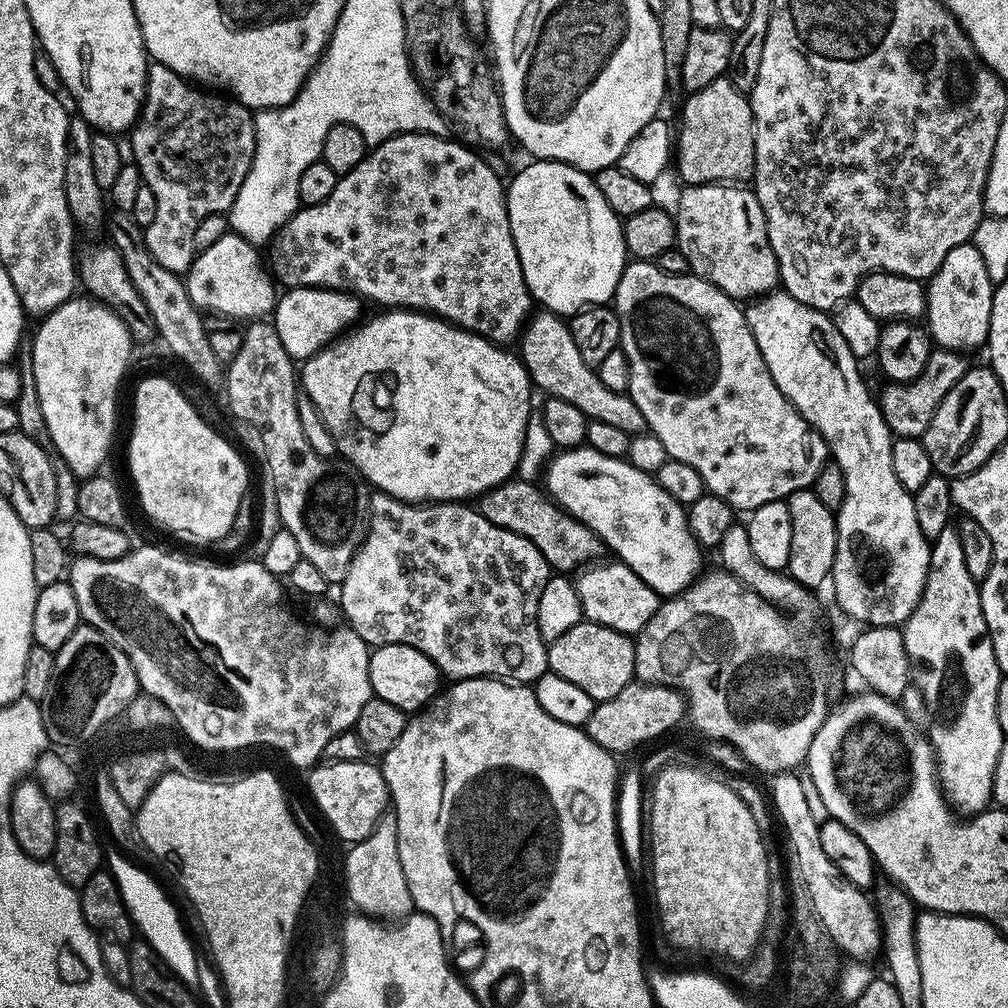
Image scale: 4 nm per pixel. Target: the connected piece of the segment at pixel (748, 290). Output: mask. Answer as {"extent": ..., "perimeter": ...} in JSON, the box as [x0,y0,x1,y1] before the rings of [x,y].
{"extent":[674,182,780,302],"perimeter":[[[732,182],[722,184],[694,184],[683,189],[680,201],[674,207],[676,247],[686,254],[691,275],[700,276],[737,302],[767,296],[780,284],[780,267],[768,237],[768,223],[755,191]]]}

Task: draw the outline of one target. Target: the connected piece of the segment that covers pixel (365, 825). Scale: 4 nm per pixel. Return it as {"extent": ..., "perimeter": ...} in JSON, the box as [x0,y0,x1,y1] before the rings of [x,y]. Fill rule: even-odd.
{"extent":[307,762,390,845],"perimeter":[[[320,762],[307,773],[308,788],[321,814],[342,839],[348,840],[349,845],[365,840],[390,804],[383,771],[368,763],[372,762]]]}

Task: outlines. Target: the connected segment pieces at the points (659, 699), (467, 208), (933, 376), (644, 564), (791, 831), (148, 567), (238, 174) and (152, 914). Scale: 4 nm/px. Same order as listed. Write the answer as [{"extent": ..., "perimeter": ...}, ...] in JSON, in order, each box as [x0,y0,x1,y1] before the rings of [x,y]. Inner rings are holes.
[{"extent":[586,682,686,752],"perimeter":[[[633,682],[626,685],[614,698],[601,700],[590,714],[586,731],[594,743],[608,752],[632,752],[647,740],[656,740],[663,732],[668,732],[680,719],[685,719],[686,701],[675,688],[664,684],[641,684]]]},{"extent":[266,132,534,345],"perimeter":[[[407,132],[390,138],[385,144],[375,145],[364,160],[358,162],[358,166],[354,166],[354,170],[337,179],[334,190],[330,190],[330,198],[301,207],[278,229],[270,241],[270,247],[267,249],[269,252],[266,252],[267,267],[281,285],[284,283],[285,289],[338,288],[341,292],[353,293],[365,301],[373,300],[376,304],[384,304],[380,306],[388,310],[427,312],[456,325],[457,328],[464,328],[467,332],[477,332],[493,344],[511,345],[511,340],[513,343],[519,337],[533,315],[534,301],[526,286],[526,278],[522,274],[522,262],[514,246],[508,221],[505,185],[503,183],[500,185],[495,170],[482,157],[475,156],[472,152],[475,151],[465,146],[459,139],[431,136],[425,132]]]},{"extent":[878,347,970,440],"perimeter":[[[937,347],[926,362],[926,370],[922,370],[916,380],[905,384],[885,383],[885,388],[878,392],[878,403],[893,437],[911,440],[923,437],[926,426],[930,426],[930,418],[934,418],[934,410],[938,410],[938,402],[942,402],[942,398],[946,398],[946,394],[950,394],[950,390],[954,390],[954,386],[967,374],[970,364],[964,359],[959,352]]]},{"extent":[542,446,702,598],"perimeter":[[[581,446],[557,451],[548,461],[542,484],[549,496],[569,512],[578,522],[585,524],[604,543],[605,549],[621,564],[630,566],[646,586],[650,586],[661,598],[677,596],[689,588],[701,575],[700,555],[702,549],[688,528],[688,513],[685,505],[674,502],[662,486],[649,473],[638,470],[627,459],[598,454],[598,450]]]},{"extent":[770,771,882,962],"perimeter":[[[795,771],[777,772],[771,777],[772,780],[772,796],[770,792],[770,804],[774,809],[775,819],[784,827],[784,832],[788,835],[788,848],[792,851],[792,856],[796,859],[796,868],[800,871],[799,883],[808,888],[810,899],[814,906],[814,912],[822,922],[822,926],[826,928],[826,932],[830,934],[830,938],[835,942],[836,947],[845,957],[851,958],[853,961],[868,962],[871,956],[881,951],[882,933],[876,915],[876,909],[873,901],[870,899],[869,893],[865,889],[858,888],[851,884],[848,879],[834,866],[834,862],[830,862],[830,858],[826,858],[826,850],[822,850],[822,838],[820,837],[820,824],[814,822],[813,815],[810,814],[809,805],[805,799],[805,793],[802,791],[802,779]]]},{"extent":[66,544,373,770],"perimeter":[[[144,544],[141,548],[133,547],[122,558],[113,560],[76,556],[71,561],[66,582],[74,590],[74,598],[78,598],[81,621],[87,627],[97,628],[106,634],[106,638],[110,638],[110,642],[114,642],[114,646],[118,646],[118,650],[130,658],[130,666],[134,666],[136,683],[142,692],[164,702],[170,708],[175,727],[180,727],[200,748],[209,748],[212,752],[228,752],[231,748],[248,748],[251,744],[269,744],[284,752],[285,758],[294,767],[308,770],[323,757],[326,742],[330,742],[334,734],[347,732],[355,725],[358,714],[362,714],[362,706],[366,706],[373,695],[370,686],[370,646],[358,635],[356,629],[341,626],[331,636],[330,633],[315,628],[320,627],[315,623],[312,625],[299,620],[284,597],[285,585],[281,577],[270,574],[270,570],[266,570],[259,559],[240,560],[237,564],[211,564],[208,560],[191,560],[188,556],[179,556],[176,552]]]},{"extent":[130,62,256,274],"perimeter":[[[152,62],[148,66],[144,104],[140,108],[140,117],[130,129],[131,136],[131,159],[140,170],[143,187],[148,188],[156,199],[154,222],[144,229],[144,245],[161,266],[166,266],[166,270],[187,274],[196,258],[194,230],[198,230],[198,222],[210,214],[227,213],[234,198],[238,198],[238,190],[242,190],[242,182],[246,182],[246,174],[250,174],[256,149],[256,117],[253,109],[235,98],[205,90],[193,81],[185,80],[170,70],[170,66]]]},{"extent":[106,850,198,989],"perimeter":[[[112,850],[109,856],[107,853],[106,856],[108,870],[118,882],[119,892],[122,894],[124,905],[127,907],[133,925],[139,933],[142,932],[143,936],[141,937],[170,966],[172,972],[179,976],[189,988],[197,989],[198,964],[196,954],[189,938],[186,936],[175,906],[157,882],[129,860],[131,860],[129,857],[116,850]]]}]

